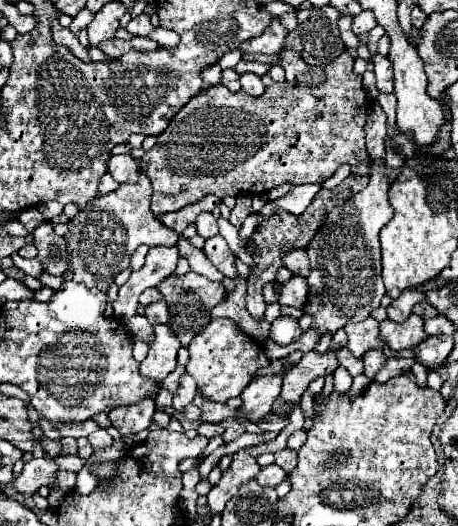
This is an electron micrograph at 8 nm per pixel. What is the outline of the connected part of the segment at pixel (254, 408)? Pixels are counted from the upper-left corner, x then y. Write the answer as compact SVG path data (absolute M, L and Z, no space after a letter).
M286 365L282 373L276 373L276 375L266 375L266 377L258 377L254 379L244 391L242 391L242 411L248 413L254 421L258 419L264 419L268 413L270 413L270 407L274 403L274 399L278 397L280 393L280 387L282 387L282 377L284 373L292 369L292 365Z

